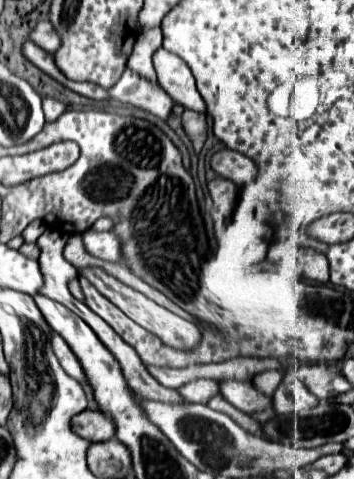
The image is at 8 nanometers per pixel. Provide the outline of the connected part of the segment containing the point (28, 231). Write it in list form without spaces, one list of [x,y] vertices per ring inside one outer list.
[[[31,222],[31,224],[23,230],[25,242],[35,242],[35,240],[43,234],[43,230],[45,230],[45,224],[43,224],[43,222]]]

